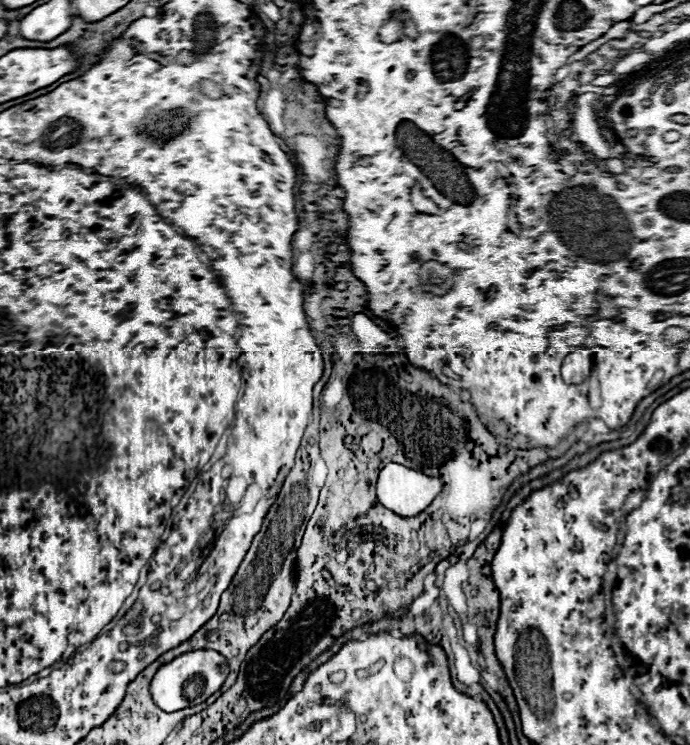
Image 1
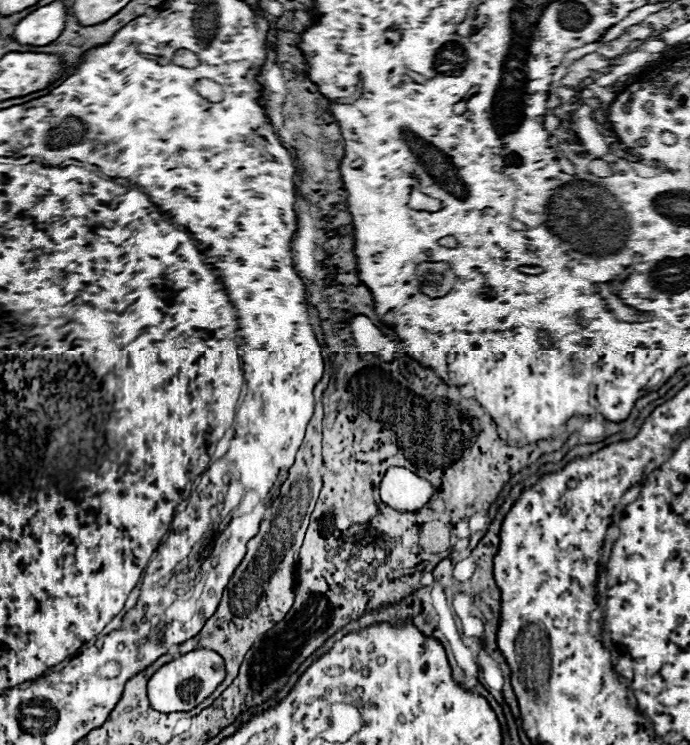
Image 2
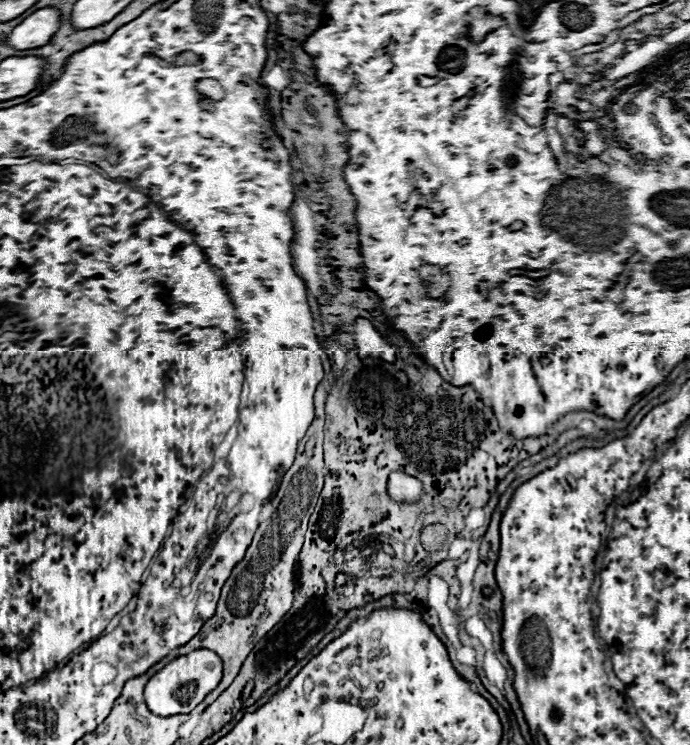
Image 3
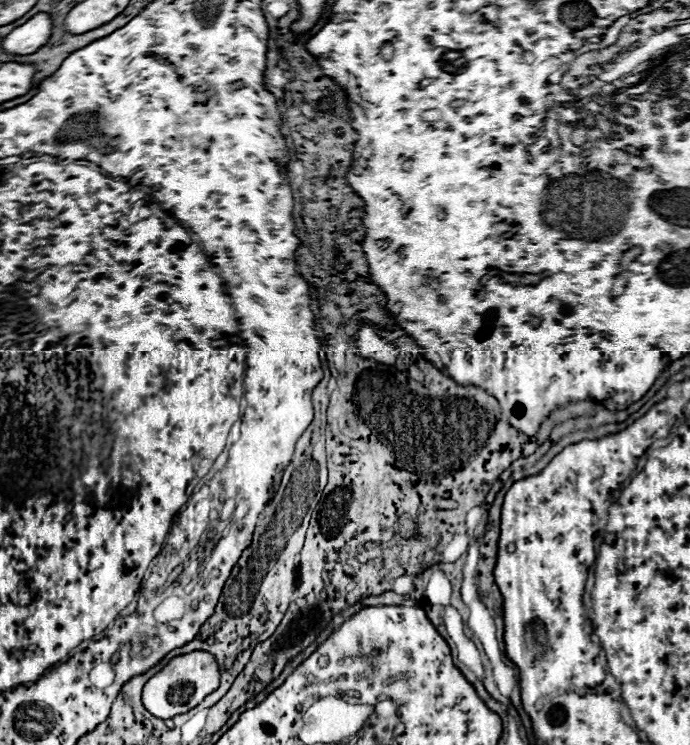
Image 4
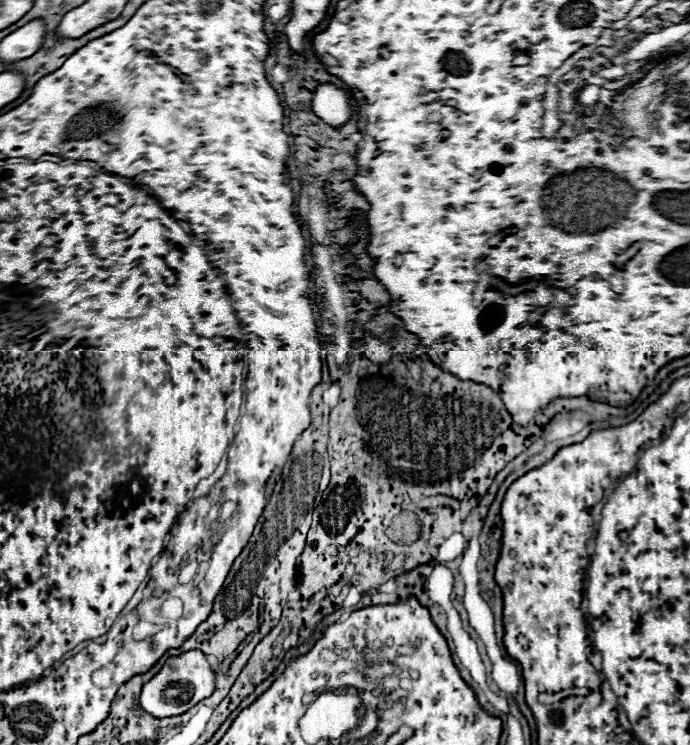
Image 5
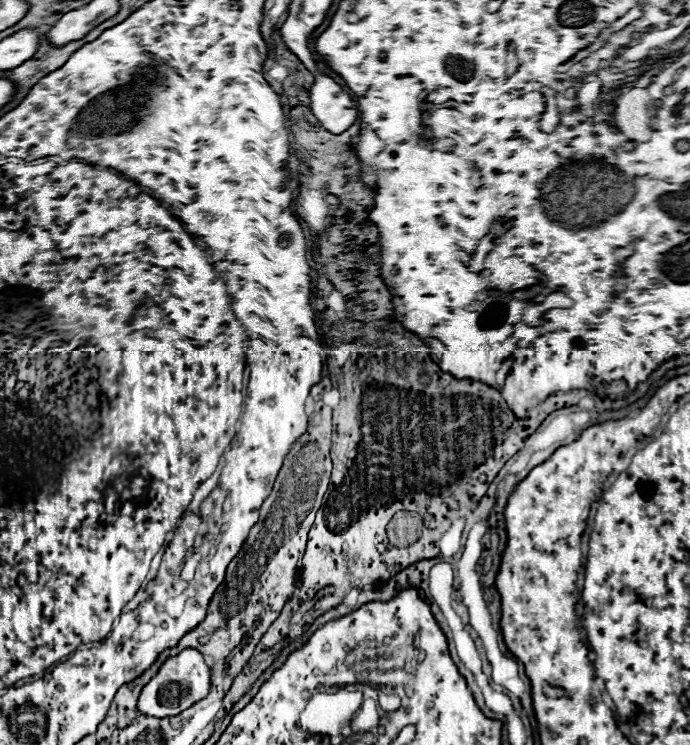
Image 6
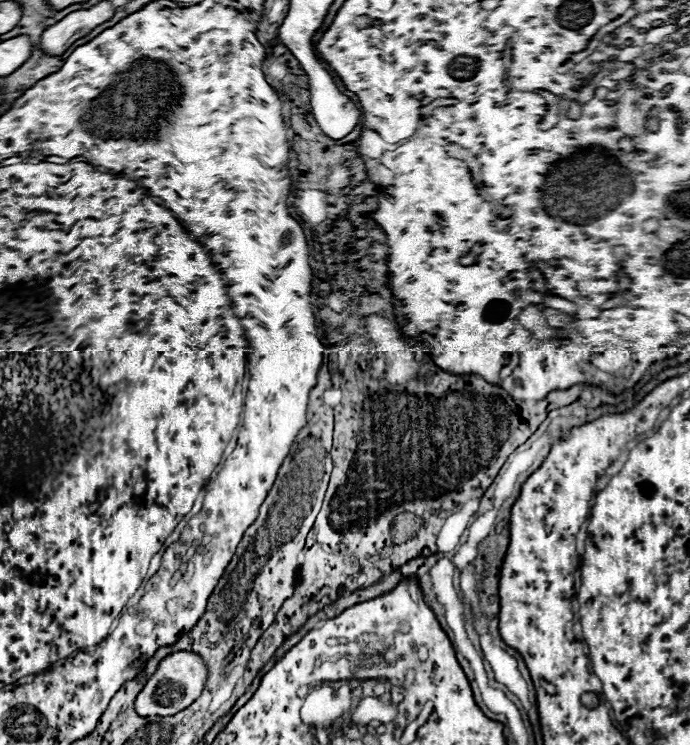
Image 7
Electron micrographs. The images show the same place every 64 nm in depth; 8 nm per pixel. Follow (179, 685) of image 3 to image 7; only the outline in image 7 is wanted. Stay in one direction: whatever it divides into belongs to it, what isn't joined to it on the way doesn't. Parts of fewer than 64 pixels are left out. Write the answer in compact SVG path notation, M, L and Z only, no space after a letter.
M180 650L176 654L170 654L160 662L154 676L136 696L136 712L140 716L172 716L200 698L206 680L208 680L208 668L196 652Z

